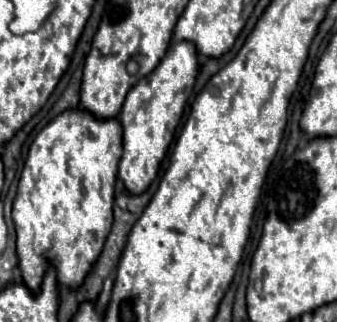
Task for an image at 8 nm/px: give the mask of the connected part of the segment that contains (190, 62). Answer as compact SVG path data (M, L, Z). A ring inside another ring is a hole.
M173 41L161 63L131 87L119 121L123 125L123 155L119 163L119 177L127 191L145 191L155 179L159 163L163 161L175 129L183 115L185 103L193 91L197 77L197 49L191 41Z

